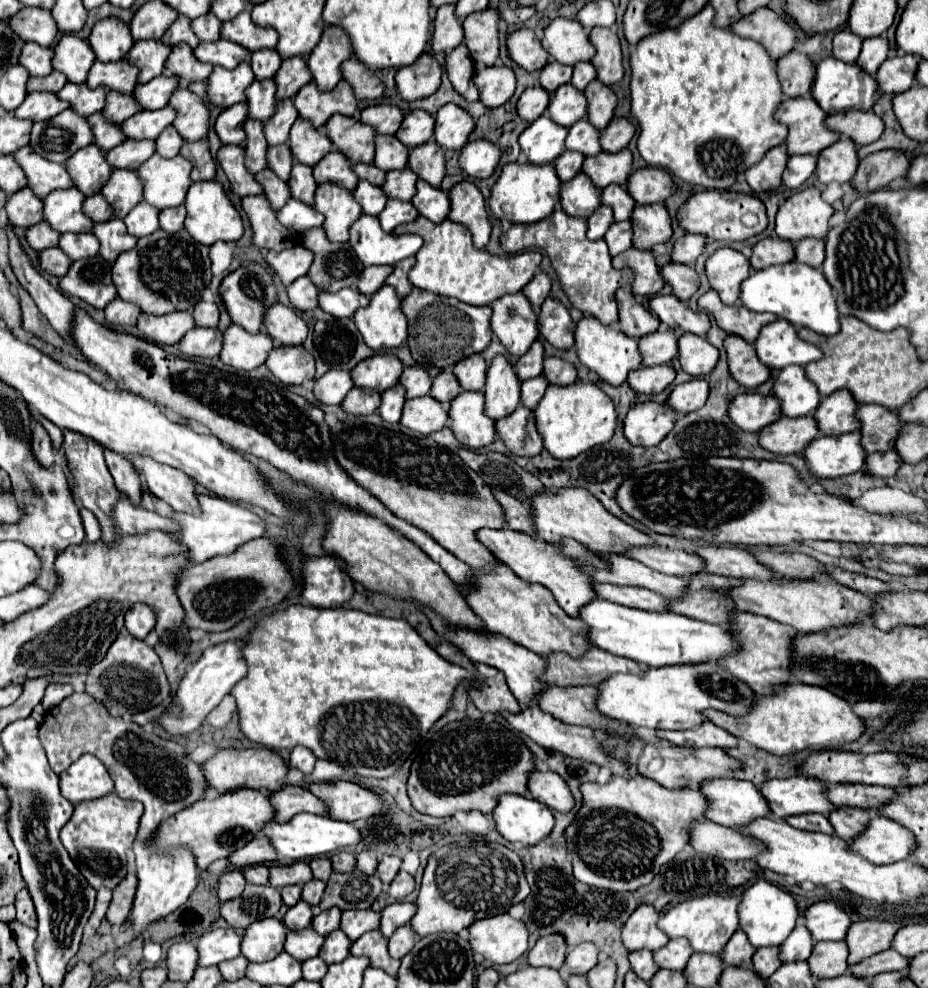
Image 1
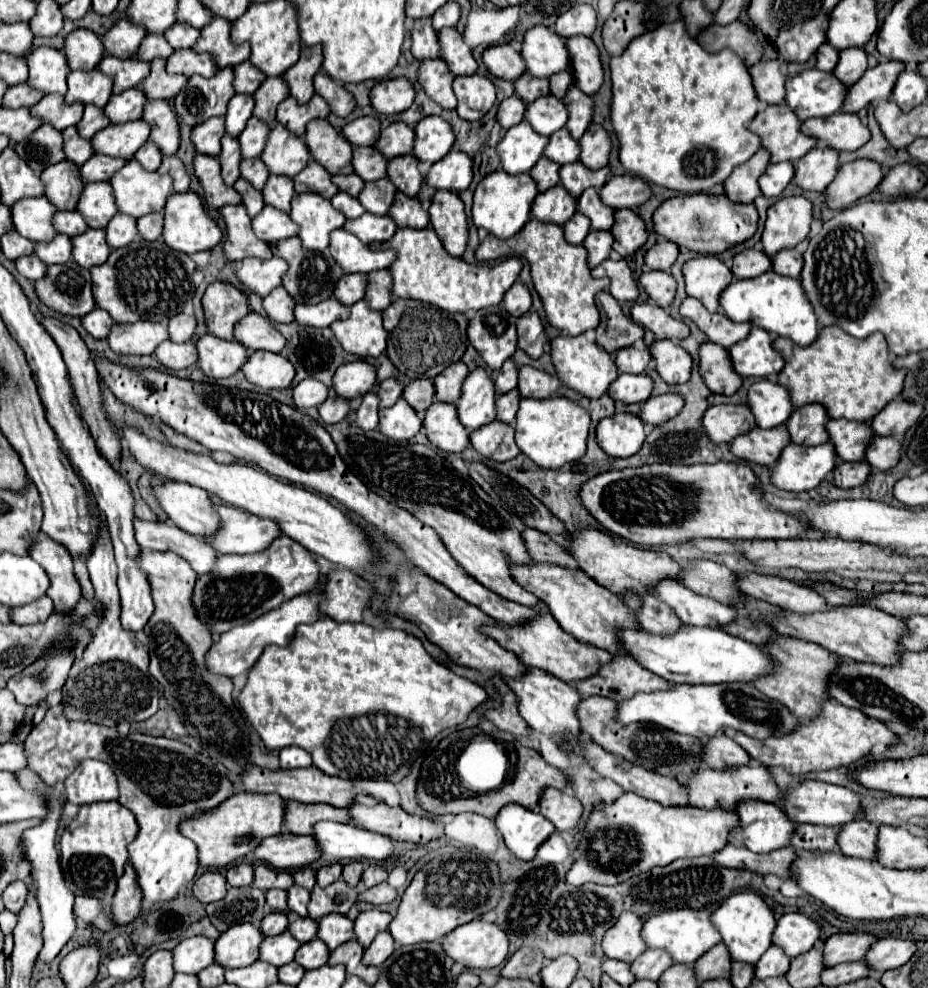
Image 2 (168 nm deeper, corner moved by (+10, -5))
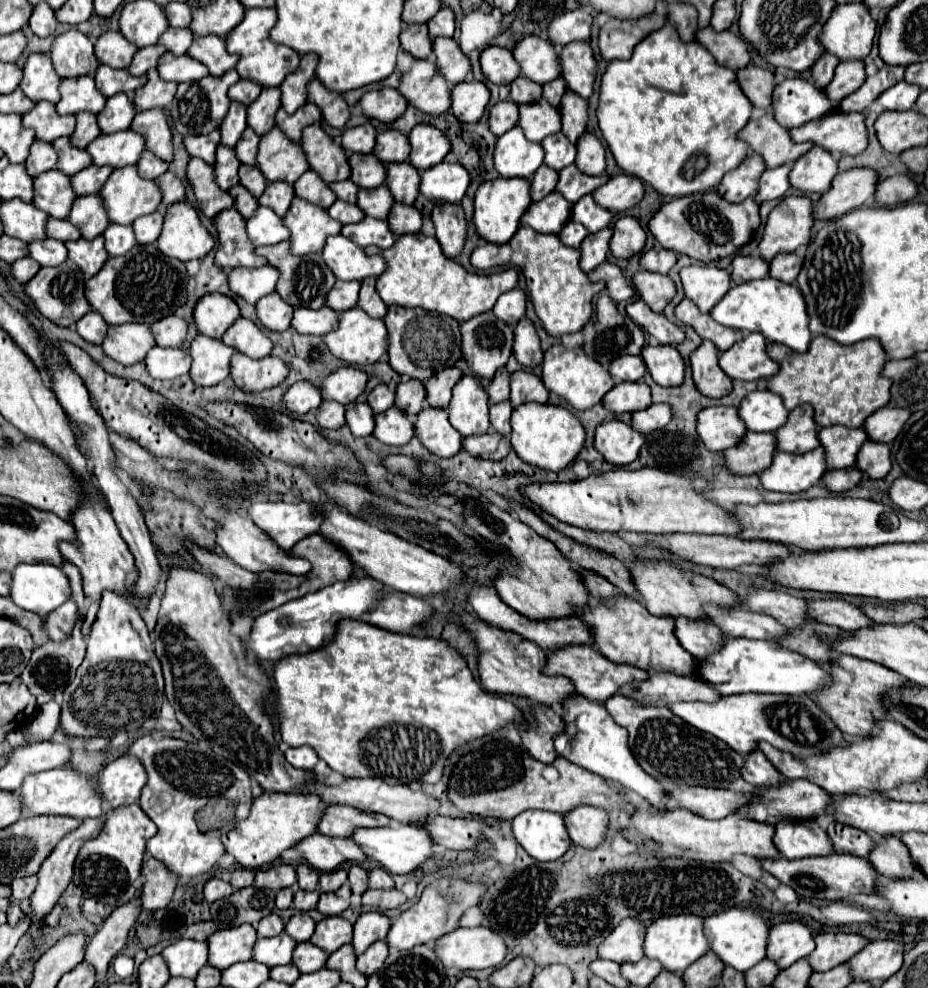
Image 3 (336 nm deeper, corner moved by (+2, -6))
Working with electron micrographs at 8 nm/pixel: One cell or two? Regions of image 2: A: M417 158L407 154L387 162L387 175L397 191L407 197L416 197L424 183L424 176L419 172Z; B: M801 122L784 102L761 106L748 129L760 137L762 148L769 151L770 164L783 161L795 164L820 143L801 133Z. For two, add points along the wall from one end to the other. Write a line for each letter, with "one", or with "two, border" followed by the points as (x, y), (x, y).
A: one
B: one

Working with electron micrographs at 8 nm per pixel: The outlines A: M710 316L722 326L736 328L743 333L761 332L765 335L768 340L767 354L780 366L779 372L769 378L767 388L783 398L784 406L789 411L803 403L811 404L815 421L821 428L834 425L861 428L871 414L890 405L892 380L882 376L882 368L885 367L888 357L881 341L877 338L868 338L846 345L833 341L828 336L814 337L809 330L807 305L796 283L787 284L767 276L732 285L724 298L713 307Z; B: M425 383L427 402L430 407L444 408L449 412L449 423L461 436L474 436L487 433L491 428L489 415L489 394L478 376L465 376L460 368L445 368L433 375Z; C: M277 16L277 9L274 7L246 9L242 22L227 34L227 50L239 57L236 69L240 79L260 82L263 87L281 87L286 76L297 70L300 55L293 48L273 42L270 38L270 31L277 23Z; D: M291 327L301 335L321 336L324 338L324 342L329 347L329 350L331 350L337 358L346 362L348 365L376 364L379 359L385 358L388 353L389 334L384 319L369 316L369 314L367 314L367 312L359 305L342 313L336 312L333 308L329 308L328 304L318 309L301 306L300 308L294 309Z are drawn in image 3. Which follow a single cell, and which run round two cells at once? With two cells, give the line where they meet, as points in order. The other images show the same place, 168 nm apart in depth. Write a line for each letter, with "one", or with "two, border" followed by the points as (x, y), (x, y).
A: two, border (813, 336), (807, 349), (803, 352), (797, 352), (781, 343), (768, 342)
B: two, border (464, 375), (452, 388), (452, 395), (446, 408)
C: one
D: two, border (340, 313), (336, 328), (321, 336)

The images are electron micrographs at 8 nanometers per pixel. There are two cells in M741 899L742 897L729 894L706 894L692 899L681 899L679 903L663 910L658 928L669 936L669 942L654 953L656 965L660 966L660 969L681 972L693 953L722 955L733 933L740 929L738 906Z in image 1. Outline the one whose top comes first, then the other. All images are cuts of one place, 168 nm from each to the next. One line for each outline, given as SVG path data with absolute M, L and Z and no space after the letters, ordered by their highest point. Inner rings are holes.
M706 894L674 903L673 906L663 910L659 919L660 928L669 939L684 937L696 952L704 952L722 955L725 945L733 936L733 933L740 929L738 906L739 896Z
M684 937L669 939L668 944L654 953L654 960L660 969L681 972L686 968L694 949Z

